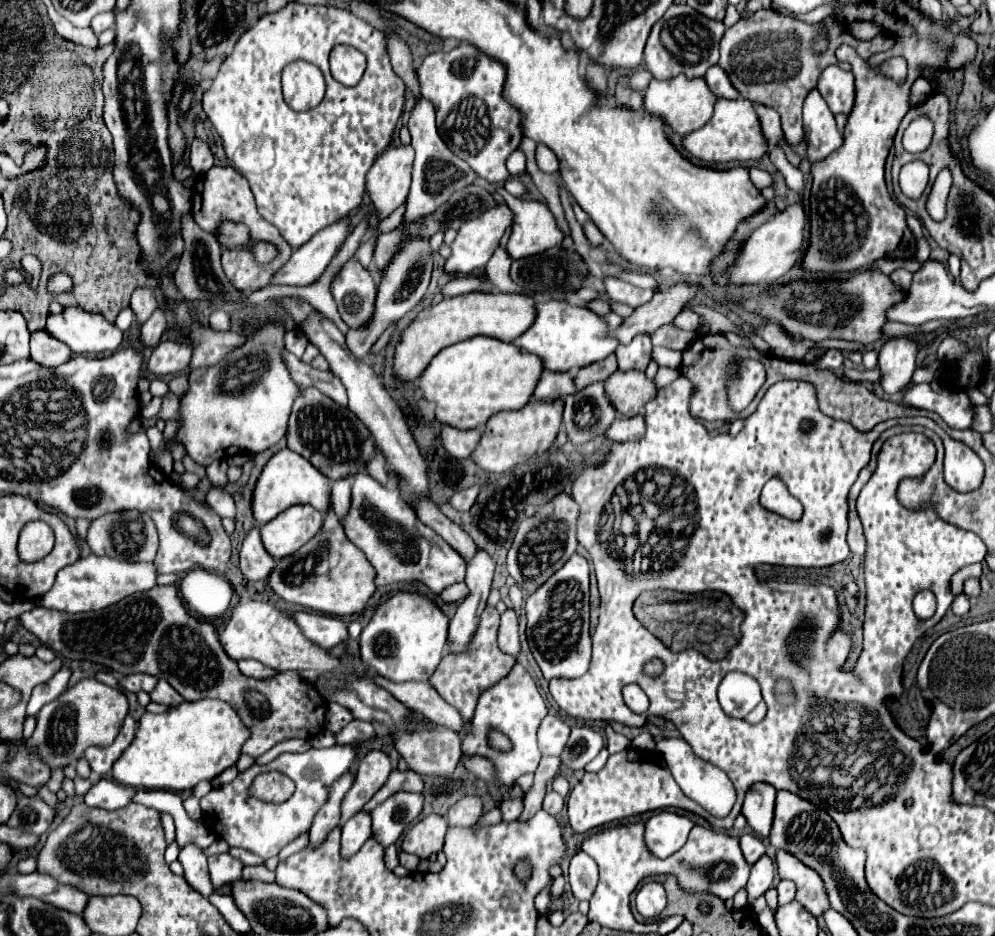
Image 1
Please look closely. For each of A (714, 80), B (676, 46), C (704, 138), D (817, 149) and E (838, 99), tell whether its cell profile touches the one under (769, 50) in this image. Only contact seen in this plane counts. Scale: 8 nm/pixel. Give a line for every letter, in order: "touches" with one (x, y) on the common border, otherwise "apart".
A: touches (728, 80)
B: touches (718, 46)
C: touches (747, 99)
D: touches (802, 112)
E: touches (829, 66)

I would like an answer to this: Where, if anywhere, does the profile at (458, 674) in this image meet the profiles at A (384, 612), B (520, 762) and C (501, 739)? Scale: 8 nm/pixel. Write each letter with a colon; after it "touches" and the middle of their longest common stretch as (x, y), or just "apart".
A: touches (437, 666)
B: touches (485, 690)
C: apart

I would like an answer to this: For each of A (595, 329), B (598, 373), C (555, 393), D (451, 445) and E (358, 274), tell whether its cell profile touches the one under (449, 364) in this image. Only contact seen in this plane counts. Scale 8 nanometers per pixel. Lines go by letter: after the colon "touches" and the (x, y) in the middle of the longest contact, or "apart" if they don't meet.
A: touches (529, 354)
B: apart
C: touches (536, 383)
D: touches (461, 429)
E: apart

